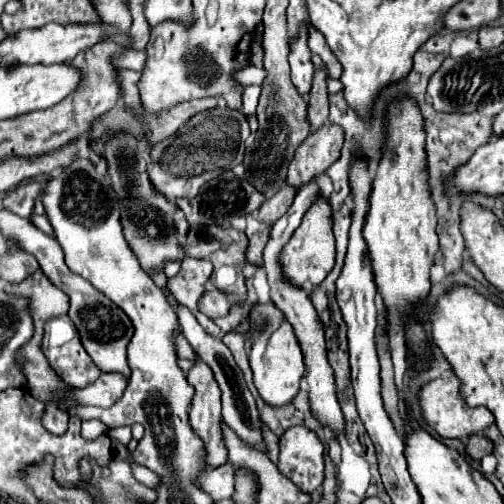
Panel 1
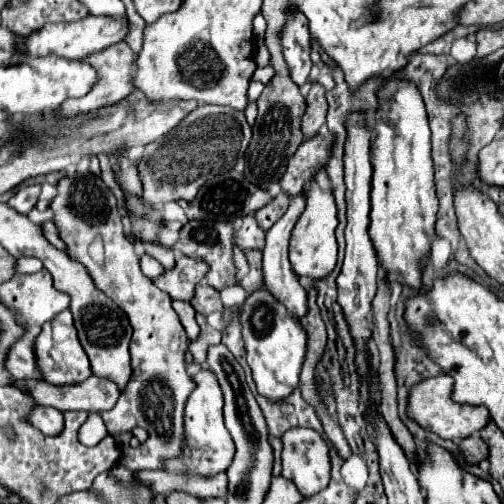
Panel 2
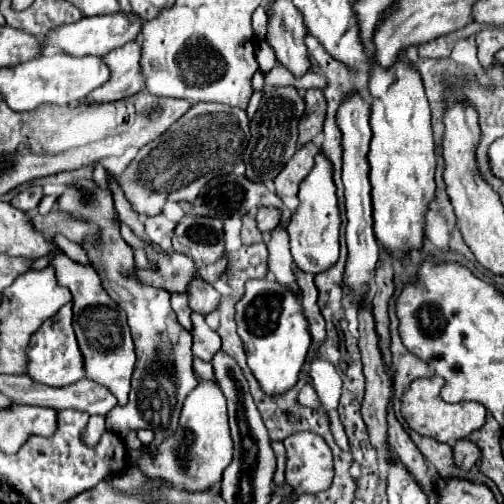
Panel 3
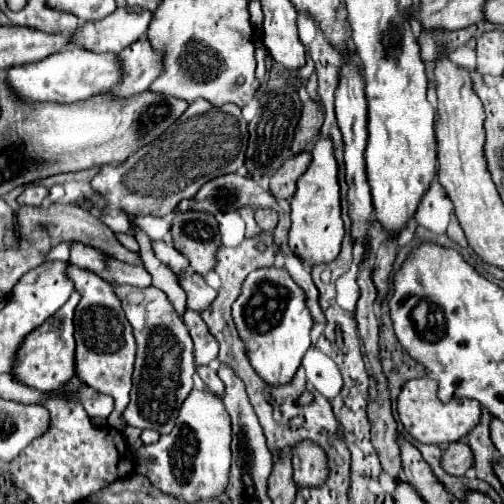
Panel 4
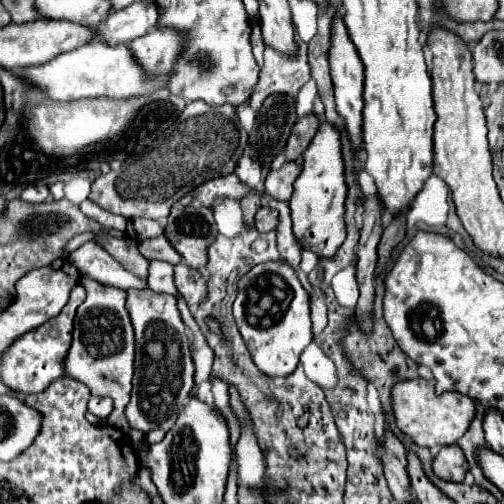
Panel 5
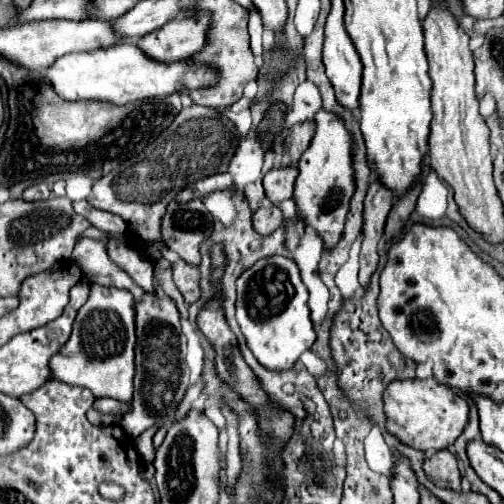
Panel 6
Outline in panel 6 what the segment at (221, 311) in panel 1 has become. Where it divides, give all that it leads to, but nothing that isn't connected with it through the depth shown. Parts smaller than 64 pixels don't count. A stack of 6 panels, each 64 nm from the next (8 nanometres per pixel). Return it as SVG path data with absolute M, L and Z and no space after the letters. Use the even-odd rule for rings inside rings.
M176 260L172 264L172 270L174 270L174 284L182 292L186 304L196 302L200 298L200 286L198 286L200 272L198 272L198 268L184 262L184 260Z

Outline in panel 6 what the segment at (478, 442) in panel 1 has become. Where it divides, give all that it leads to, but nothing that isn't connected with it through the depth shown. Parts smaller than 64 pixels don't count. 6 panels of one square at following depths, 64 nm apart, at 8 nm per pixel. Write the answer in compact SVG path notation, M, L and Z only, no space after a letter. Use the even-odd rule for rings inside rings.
M448 450L434 452L428 456L422 464L426 476L440 488L450 488L450 490L460 490L460 470L458 470L458 460L454 454Z

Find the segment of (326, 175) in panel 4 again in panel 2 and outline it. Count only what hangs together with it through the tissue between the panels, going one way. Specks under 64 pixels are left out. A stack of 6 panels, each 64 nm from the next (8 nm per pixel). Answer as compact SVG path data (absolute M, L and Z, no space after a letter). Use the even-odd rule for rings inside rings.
M316 180L308 184L304 196L306 196L306 208L300 214L290 236L290 262L298 276L310 276L312 280L320 280L328 276L336 266L336 254L338 254L338 244L334 236L338 226L336 202L334 194L330 190L322 190Z

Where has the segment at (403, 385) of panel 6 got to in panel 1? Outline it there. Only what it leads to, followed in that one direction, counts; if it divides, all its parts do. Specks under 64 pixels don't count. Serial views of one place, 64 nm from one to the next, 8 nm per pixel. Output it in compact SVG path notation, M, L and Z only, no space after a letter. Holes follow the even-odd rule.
M442 376L442 378L428 382L418 392L418 404L420 404L420 412L422 412L424 422L430 424L442 438L464 440L472 434L482 434L494 422L494 416L488 412L488 408L484 408L484 406L470 408L470 406L462 404L458 390L460 390L460 380L456 376Z

